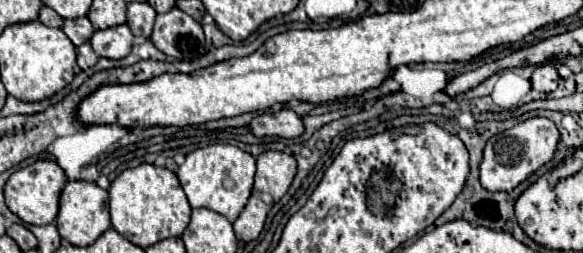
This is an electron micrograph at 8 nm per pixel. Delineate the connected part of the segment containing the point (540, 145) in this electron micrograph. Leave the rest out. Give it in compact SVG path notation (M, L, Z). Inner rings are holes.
M529 118L505 132L499 132L487 140L483 160L479 164L479 182L487 190L505 190L511 192L517 184L529 178L537 168L549 162L555 154L555 146L559 142L559 130L547 118Z

